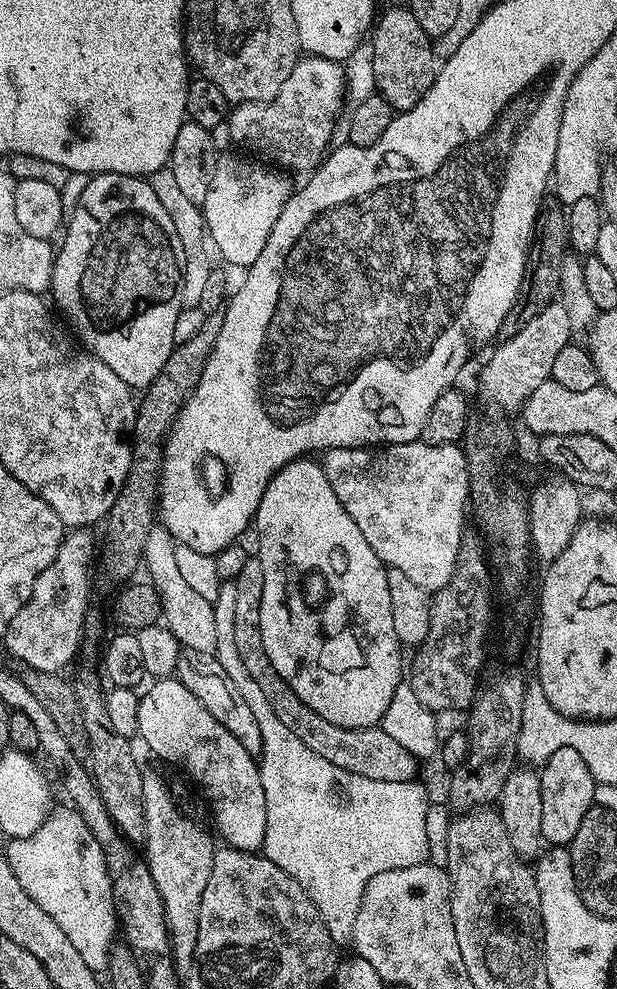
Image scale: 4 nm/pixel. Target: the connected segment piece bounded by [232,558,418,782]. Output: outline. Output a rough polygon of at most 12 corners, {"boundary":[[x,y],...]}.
{"boundary":[[264,571],[232,580],[235,645],[282,726],[334,766],[378,782],[417,779],[383,727],[343,728],[310,710],[262,646]]}

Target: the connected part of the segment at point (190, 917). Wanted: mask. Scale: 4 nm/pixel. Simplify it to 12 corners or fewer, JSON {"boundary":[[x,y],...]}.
{"boundary":[[144,772],[143,859],[175,967],[192,966],[217,845]]}

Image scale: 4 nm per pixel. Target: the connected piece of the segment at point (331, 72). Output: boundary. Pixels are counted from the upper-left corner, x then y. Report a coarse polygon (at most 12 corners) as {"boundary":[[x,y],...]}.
{"boundary":[[304,54],[275,98],[235,105],[237,149],[320,167],[345,108],[344,64]]}

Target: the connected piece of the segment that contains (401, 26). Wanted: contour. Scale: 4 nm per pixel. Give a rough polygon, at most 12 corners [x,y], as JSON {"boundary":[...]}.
{"boundary":[[407,6],[370,32],[376,92],[397,113],[430,90],[434,44]]}

